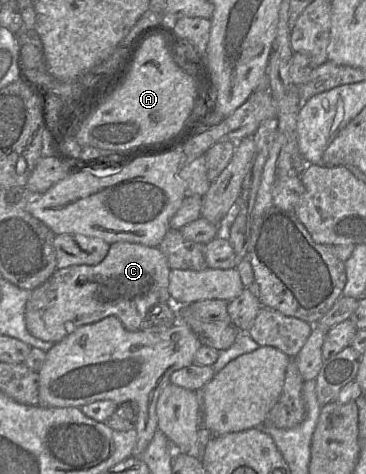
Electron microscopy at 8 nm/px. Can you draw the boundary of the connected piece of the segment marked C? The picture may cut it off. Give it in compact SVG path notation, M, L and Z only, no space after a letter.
M125 241L112 243L100 263L56 269L46 282L32 290L25 307L27 330L35 338L55 344L83 325L115 316L126 330L138 331L150 307L169 301L170 270L158 247Z

